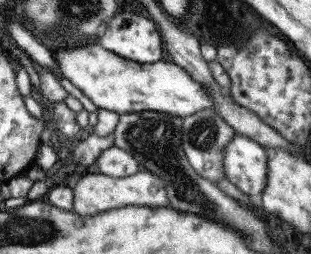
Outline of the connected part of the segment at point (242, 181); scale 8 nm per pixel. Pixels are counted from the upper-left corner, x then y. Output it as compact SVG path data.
M240 133L223 145L226 179L247 196L258 201L268 180L266 149L253 139Z

